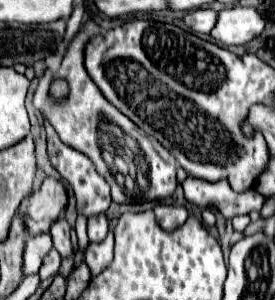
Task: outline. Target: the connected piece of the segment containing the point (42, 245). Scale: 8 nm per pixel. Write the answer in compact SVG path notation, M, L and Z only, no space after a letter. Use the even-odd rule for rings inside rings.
M39 234L39 236L27 238L25 250L23 250L23 276L37 274L45 252L49 252L51 248L53 248L53 242L51 242L49 234Z

